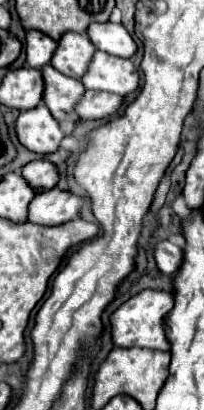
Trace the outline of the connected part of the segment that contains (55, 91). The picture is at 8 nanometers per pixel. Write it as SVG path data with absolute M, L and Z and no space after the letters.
M51 65L43 67L41 73L45 79L43 101L49 107L51 115L57 121L79 123L79 117L75 113L75 105L77 105L77 99L81 99L81 95L85 93L85 87L81 87L81 81L61 75Z

